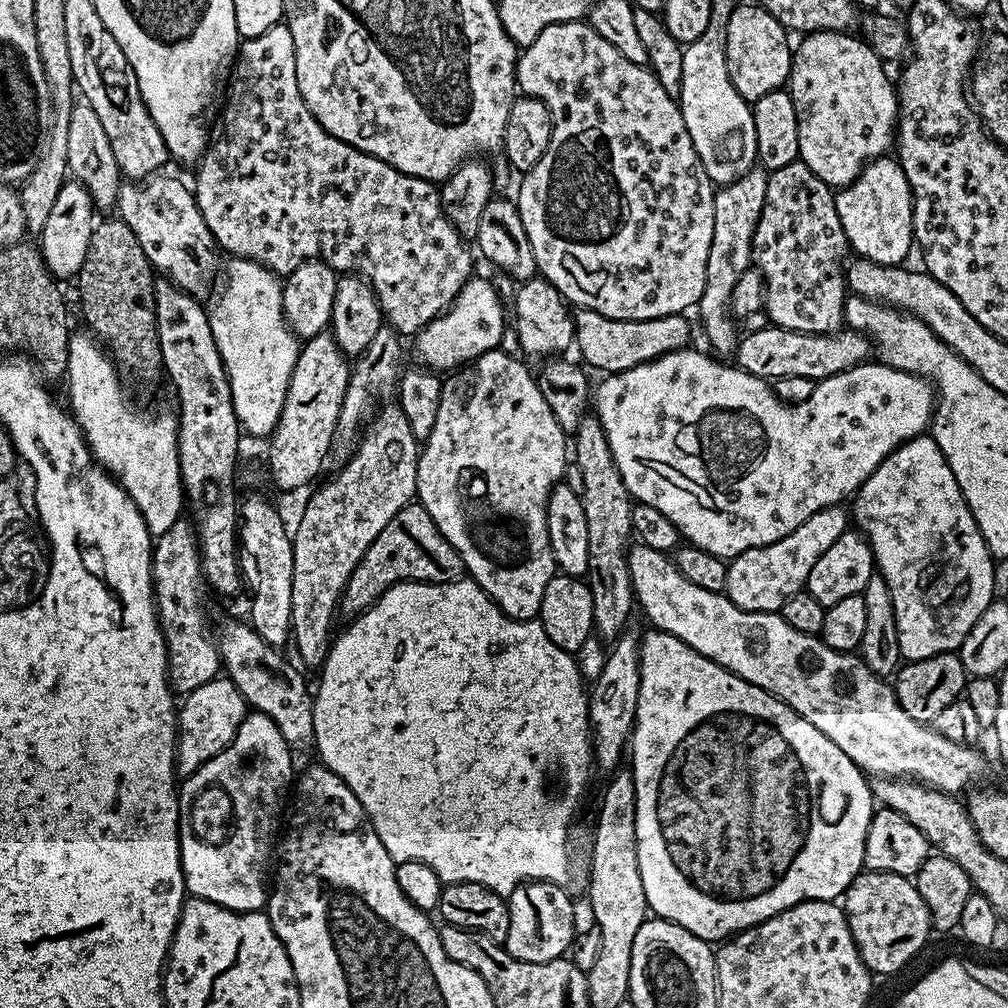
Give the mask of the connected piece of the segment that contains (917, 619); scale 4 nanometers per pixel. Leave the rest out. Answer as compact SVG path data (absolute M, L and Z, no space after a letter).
M921 434L899 444L878 466L878 470L874 470L874 474L870 474L870 478L866 478L864 485L855 492L852 502L853 504L850 504L851 519L854 521L855 527L862 530L867 536L868 545L872 547L872 559L875 567L878 569L879 575L883 576L884 581L890 586L890 594L894 602L894 618L898 626L898 646L901 657L905 661L921 660L943 652L956 652L960 643L966 638L966 634L970 634L974 622L978 622L978 618L992 603L994 599L992 587L996 584L996 576L992 573L994 557L989 552L986 542L974 522L974 514L970 514L970 506L964 501L962 490L954 478L954 470L950 470L938 442L930 434Z

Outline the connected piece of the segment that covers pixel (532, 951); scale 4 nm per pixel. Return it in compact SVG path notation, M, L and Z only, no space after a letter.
M530 880L519 884L506 899L510 910L510 930L503 945L522 962L550 962L561 959L571 949L577 935L576 912L565 889L549 880Z

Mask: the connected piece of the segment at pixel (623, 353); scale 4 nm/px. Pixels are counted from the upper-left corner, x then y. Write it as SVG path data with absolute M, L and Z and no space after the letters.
M581 308L574 316L576 321L574 348L575 351L580 351L579 359L589 369L597 368L600 374L630 370L659 356L689 347L691 340L688 339L692 336L692 328L688 325L688 318L687 315L681 314L653 320L611 320L602 314L591 312L589 308Z

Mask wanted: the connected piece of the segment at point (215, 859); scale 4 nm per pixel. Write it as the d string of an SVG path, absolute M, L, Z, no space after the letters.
M252 710L245 715L232 741L193 776L187 777L181 788L179 785L180 869L189 897L197 896L235 912L259 912L267 905L270 891L268 859L271 856L273 859L274 845L281 831L280 815L286 812L284 795L287 792L289 795L294 784L291 750L290 743L274 721L267 714Z

